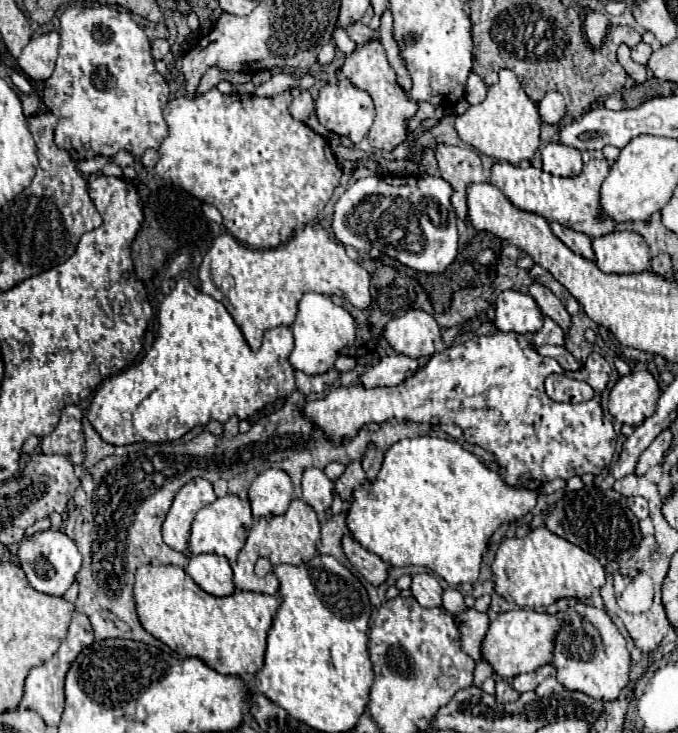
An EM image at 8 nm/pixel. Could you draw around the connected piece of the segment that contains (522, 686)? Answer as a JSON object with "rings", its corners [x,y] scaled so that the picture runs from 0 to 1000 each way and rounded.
{"rings":[[[801,907],[801,910],[789,913],[789,915],[783,915],[783,918],[768,918],[768,921],[757,924],[751,932],[754,932],[754,937],[760,943],[777,945],[777,943],[786,943],[807,921],[816,921],[816,913],[810,907]]]}

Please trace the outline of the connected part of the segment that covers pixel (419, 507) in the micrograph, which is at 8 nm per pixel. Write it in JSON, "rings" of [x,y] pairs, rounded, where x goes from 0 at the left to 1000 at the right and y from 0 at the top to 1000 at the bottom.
{"rings":[[[615,596],[580,604],[550,656],[521,667],[518,692],[512,697],[512,719],[524,738],[559,757],[577,774],[621,771],[642,779],[665,801],[701,795],[706,787],[709,760],[730,722],[745,711],[771,711],[783,703],[792,673],[780,667],[757,667],[745,662],[736,645],[715,637],[698,618],[686,615],[674,602],[647,596]]]}

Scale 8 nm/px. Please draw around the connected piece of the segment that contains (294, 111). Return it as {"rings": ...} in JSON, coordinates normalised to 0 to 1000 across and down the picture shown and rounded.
{"rings":[[[441,124],[441,127],[432,132],[432,138],[426,141],[426,154],[429,154],[429,160],[435,160],[435,162],[441,162],[441,165],[447,165],[447,168],[456,162],[459,151],[462,151],[462,132],[459,132],[456,124]]]}

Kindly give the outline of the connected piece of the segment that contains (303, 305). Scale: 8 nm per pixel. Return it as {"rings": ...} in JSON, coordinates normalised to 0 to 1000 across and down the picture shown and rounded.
{"rings":[[[450,400],[447,408],[441,411],[441,422],[438,422],[438,432],[429,443],[432,460],[435,460],[435,473],[426,484],[429,498],[438,506],[447,506],[453,512],[471,512],[485,506],[485,501],[491,501],[500,479],[512,471],[524,468],[524,435],[500,416],[494,416],[485,402],[473,402],[473,400]]]}

